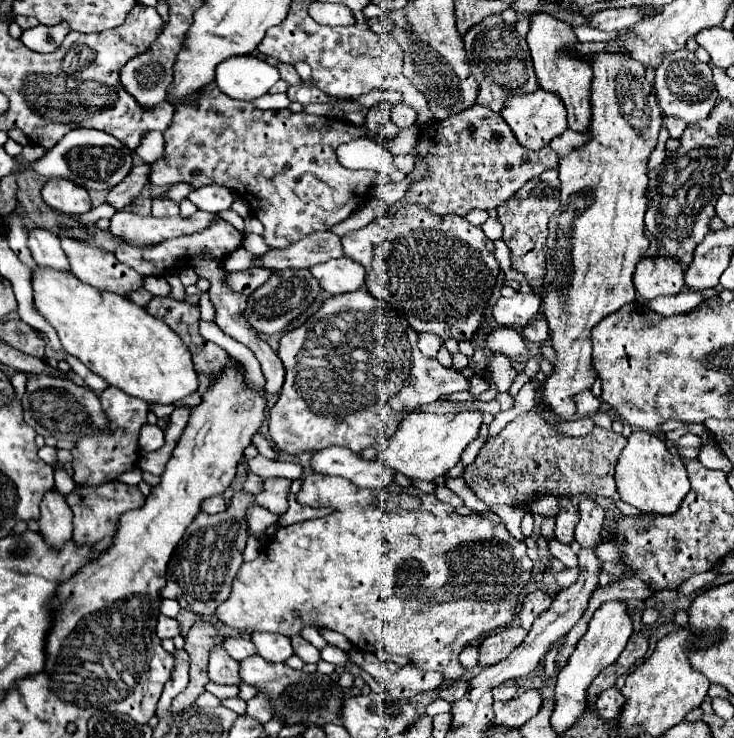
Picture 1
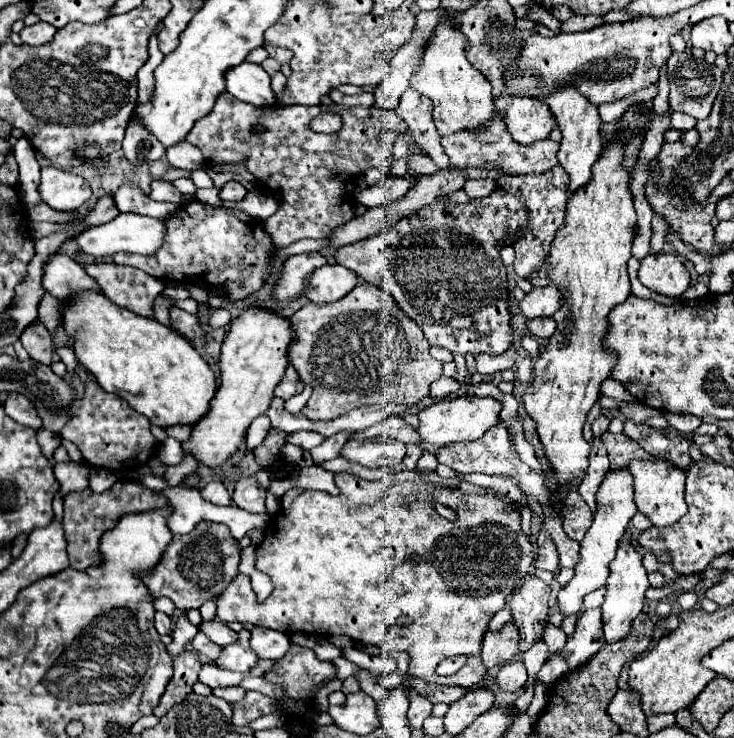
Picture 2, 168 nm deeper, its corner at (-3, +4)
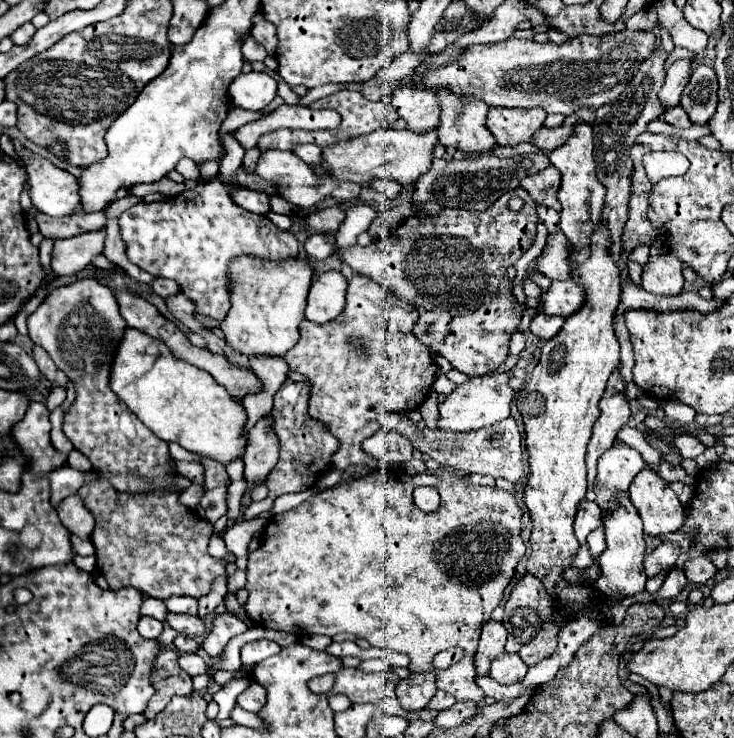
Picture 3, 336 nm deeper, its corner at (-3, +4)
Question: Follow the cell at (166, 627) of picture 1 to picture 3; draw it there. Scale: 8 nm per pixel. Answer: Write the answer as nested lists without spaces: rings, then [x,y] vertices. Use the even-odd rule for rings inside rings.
[[[142,617],[140,623],[138,623],[138,633],[142,637],[150,637],[150,639],[160,637],[162,629],[164,629],[164,623],[158,621],[158,619],[154,619],[154,617]]]

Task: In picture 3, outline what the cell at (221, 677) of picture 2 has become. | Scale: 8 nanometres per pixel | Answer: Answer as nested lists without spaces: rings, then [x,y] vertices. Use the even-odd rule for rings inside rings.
[[[186,653],[186,655],[182,655],[182,657],[180,657],[180,667],[186,669],[192,677],[194,677],[194,675],[202,675],[202,673],[208,671],[206,661],[204,661],[200,655],[196,655],[196,653]]]

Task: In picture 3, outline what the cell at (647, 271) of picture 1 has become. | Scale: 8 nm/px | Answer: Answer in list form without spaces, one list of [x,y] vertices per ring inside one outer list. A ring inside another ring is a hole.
[[[672,253],[652,255],[642,271],[642,289],[654,295],[678,295],[684,287],[682,261]]]

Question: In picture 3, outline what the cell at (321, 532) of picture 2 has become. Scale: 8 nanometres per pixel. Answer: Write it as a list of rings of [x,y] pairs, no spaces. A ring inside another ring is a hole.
[[[382,469],[376,471],[372,475],[354,479],[350,483],[342,483],[334,489],[328,489],[324,493],[318,493],[314,497],[310,497],[308,501],[304,501],[302,505],[298,505],[296,509],[290,509],[286,513],[274,515],[272,521],[268,523],[264,537],[262,537],[262,545],[254,551],[248,553],[248,579],[246,579],[246,591],[248,591],[248,601],[244,605],[246,613],[250,613],[250,619],[260,625],[260,627],[268,627],[268,629],[276,629],[276,631],[288,631],[288,633],[308,633],[308,635],[336,635],[336,633],[352,633],[356,637],[366,639],[370,645],[376,645],[380,649],[392,649],[392,651],[400,651],[404,655],[408,655],[410,671],[418,671],[418,673],[426,673],[432,671],[436,673],[436,687],[454,695],[460,701],[476,701],[480,703],[484,699],[484,691],[476,685],[476,669],[474,669],[474,653],[478,647],[478,637],[480,637],[480,629],[482,625],[490,619],[492,611],[500,605],[504,589],[508,587],[508,583],[512,581],[514,573],[516,573],[516,565],[518,561],[524,557],[526,553],[526,545],[520,537],[520,525],[522,525],[522,509],[518,507],[516,499],[498,489],[498,487],[480,487],[470,483],[464,477],[458,477],[454,469],[436,469],[436,471],[424,471],[418,475],[408,475],[400,469]],[[418,485],[432,485],[438,489],[440,493],[440,507],[434,513],[424,513],[414,505],[412,499],[412,491]],[[446,647],[462,647],[466,651],[466,657],[462,661],[458,661],[456,665],[450,665],[444,673],[438,673],[438,669],[432,667],[432,659],[436,653],[444,651]]]

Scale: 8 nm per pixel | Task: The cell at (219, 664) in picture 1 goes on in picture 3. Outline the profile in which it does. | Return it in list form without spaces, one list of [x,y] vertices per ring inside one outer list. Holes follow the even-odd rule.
[[[178,635],[178,637],[174,639],[174,645],[176,645],[176,649],[178,649],[180,653],[198,653],[198,651],[202,649],[202,645],[200,645],[196,639],[184,637],[184,635]]]

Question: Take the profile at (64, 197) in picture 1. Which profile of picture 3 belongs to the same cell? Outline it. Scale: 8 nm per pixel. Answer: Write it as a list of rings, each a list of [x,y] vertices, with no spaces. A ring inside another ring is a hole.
[[[28,149],[18,157],[26,163],[32,205],[50,217],[70,215],[78,205],[78,179]]]

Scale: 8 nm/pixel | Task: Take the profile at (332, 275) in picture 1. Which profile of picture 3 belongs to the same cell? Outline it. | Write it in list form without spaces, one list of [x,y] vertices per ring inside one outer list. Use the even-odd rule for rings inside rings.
[[[340,271],[322,273],[310,287],[306,319],[314,323],[326,323],[340,315],[346,305],[348,279]]]

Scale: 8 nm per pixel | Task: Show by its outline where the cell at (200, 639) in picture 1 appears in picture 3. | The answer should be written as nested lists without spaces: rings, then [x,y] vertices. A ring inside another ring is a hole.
[[[164,649],[158,659],[154,661],[154,673],[152,681],[156,685],[156,695],[150,699],[144,715],[146,719],[156,717],[174,695],[190,695],[192,693],[192,677],[180,669],[178,665],[178,651],[176,649]]]

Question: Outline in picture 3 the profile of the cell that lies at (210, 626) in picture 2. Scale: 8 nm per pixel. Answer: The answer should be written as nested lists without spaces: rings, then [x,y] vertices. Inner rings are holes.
[[[168,613],[166,623],[176,629],[182,635],[188,637],[204,637],[208,633],[208,627],[204,625],[204,621],[200,617],[192,617],[192,615],[176,615],[176,613]]]

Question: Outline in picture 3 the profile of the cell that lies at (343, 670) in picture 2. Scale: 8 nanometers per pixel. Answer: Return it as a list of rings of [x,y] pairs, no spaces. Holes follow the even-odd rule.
[[[368,659],[368,661],[362,661],[358,669],[364,673],[380,673],[388,669],[388,663],[384,659]]]

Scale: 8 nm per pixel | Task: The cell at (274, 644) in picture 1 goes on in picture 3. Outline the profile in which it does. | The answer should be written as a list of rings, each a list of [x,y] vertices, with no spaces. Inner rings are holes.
[[[254,641],[254,643],[246,643],[242,647],[242,665],[244,667],[254,667],[258,661],[264,661],[266,657],[280,653],[280,645],[274,641]]]

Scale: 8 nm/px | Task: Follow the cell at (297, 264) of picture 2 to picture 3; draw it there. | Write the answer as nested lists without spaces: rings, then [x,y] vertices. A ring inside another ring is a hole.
[[[310,235],[304,243],[308,261],[324,261],[336,249],[336,239],[332,235]]]

